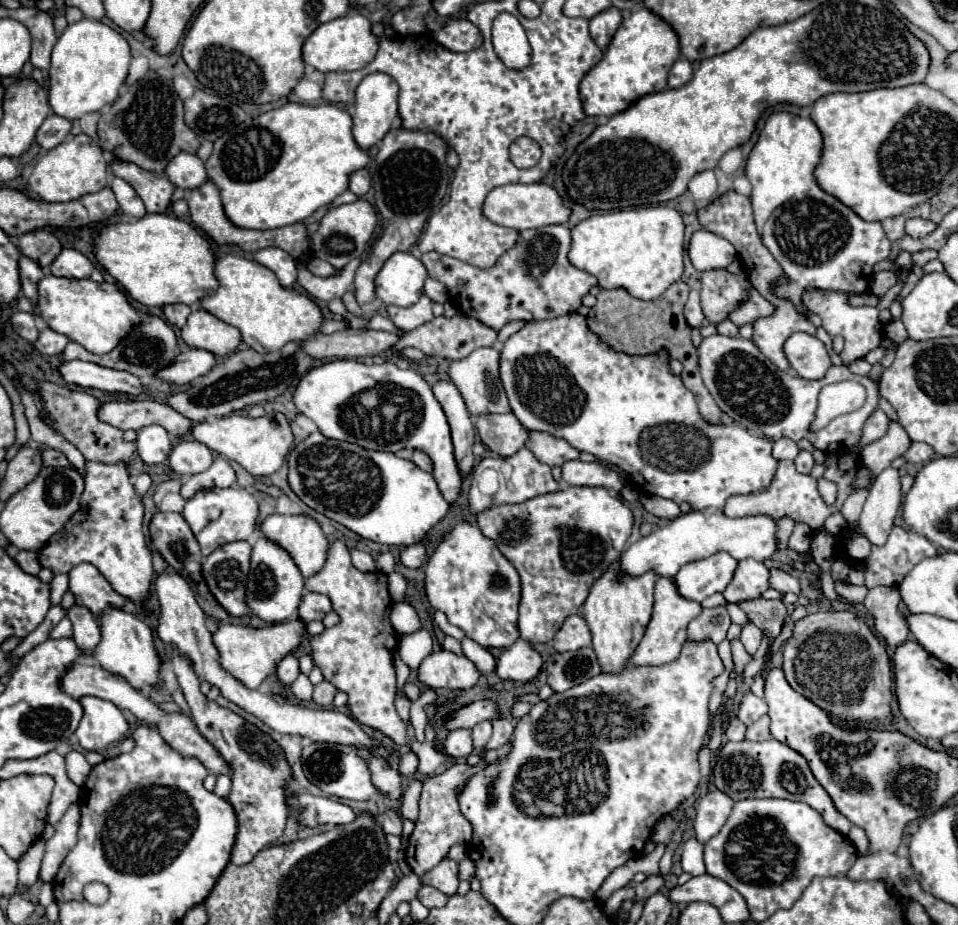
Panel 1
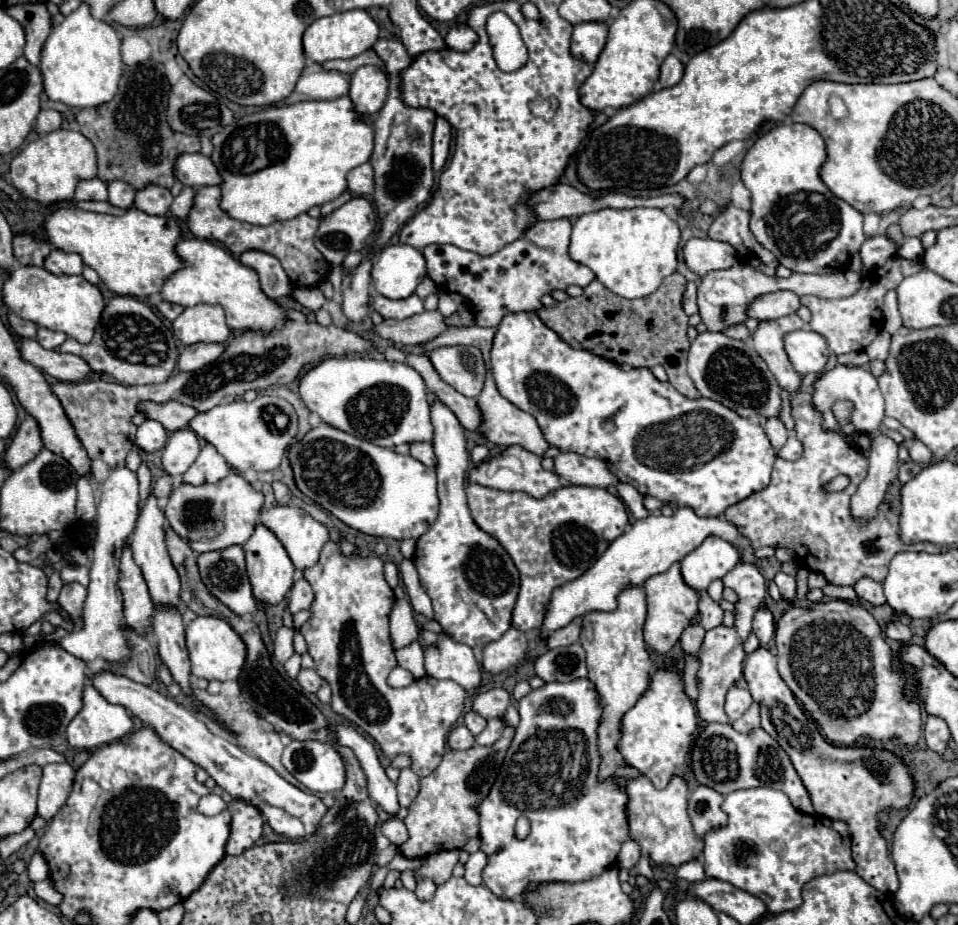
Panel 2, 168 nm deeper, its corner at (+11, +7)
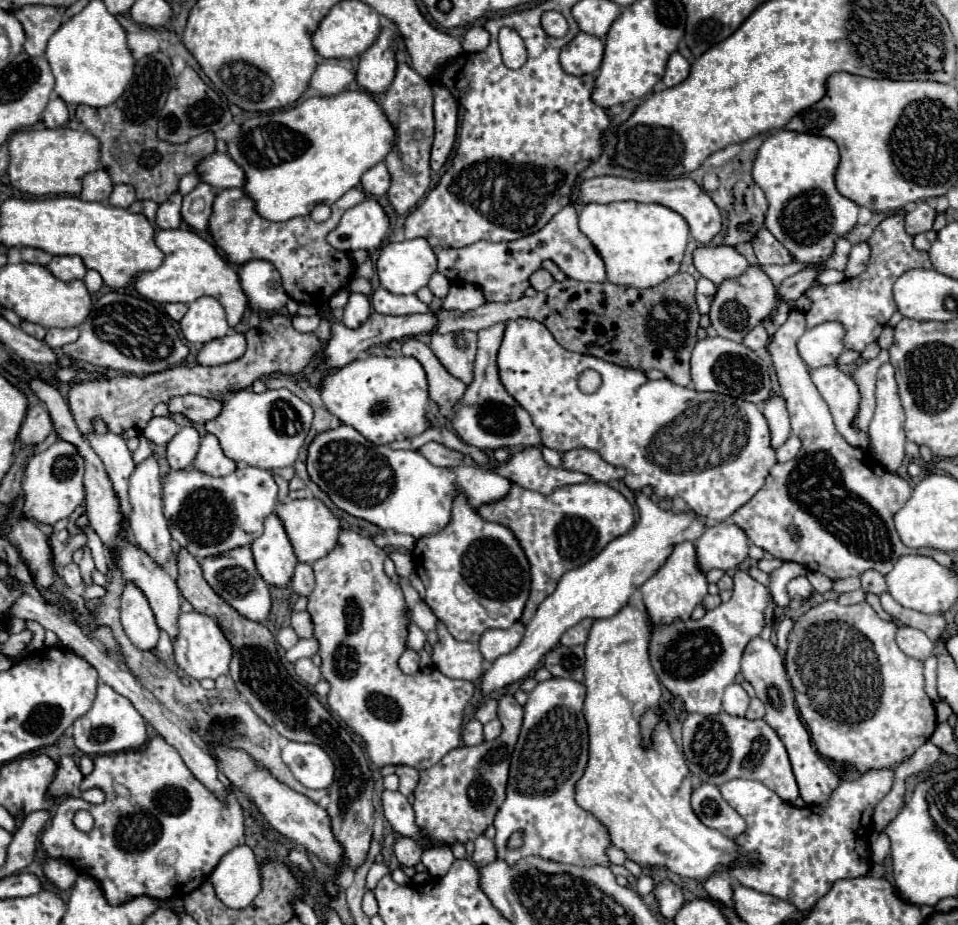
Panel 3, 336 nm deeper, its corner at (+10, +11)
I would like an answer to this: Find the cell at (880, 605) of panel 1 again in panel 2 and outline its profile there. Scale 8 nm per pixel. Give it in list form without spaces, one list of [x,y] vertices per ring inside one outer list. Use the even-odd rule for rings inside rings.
[[[891,622],[887,628],[885,628],[885,634],[891,638],[891,640],[897,640],[901,644],[909,644],[911,642],[911,630],[909,626],[901,624],[901,622]]]

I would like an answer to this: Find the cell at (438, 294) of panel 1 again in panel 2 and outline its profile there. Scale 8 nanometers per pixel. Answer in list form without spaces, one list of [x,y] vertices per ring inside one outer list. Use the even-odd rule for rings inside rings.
[[[425,276],[425,280],[417,286],[417,290],[415,290],[415,294],[421,298],[421,300],[425,300],[429,294],[433,294],[433,292],[437,292],[437,286],[433,284],[433,280],[429,280],[429,276]]]

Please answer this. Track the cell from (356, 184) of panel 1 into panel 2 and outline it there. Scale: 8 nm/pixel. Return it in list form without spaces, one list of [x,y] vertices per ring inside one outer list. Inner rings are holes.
[[[367,162],[363,166],[357,166],[349,172],[349,190],[357,196],[373,194],[373,166]]]

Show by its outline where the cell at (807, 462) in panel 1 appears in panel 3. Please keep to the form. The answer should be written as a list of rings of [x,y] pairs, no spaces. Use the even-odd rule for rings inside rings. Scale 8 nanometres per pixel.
[[[790,436],[778,450],[776,450],[776,458],[778,458],[778,462],[788,462],[788,460],[792,460],[796,454],[798,454],[798,450],[800,450],[800,446],[802,446],[802,442],[798,440],[798,436]]]

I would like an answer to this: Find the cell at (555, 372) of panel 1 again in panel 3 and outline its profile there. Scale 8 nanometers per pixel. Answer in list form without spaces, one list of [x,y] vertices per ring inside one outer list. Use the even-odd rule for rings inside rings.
[[[518,318],[506,322],[504,340],[498,350],[498,370],[504,388],[532,416],[546,448],[556,452],[568,452],[574,448],[594,450],[608,464],[626,470],[624,484],[630,490],[638,492],[644,486],[650,486],[660,498],[678,496],[698,516],[714,520],[728,518],[764,486],[770,468],[776,464],[776,452],[770,446],[770,430],[756,404],[718,392],[696,392],[678,386],[668,378],[650,380],[642,370],[622,368],[596,356],[570,352],[536,320]],[[588,368],[602,376],[602,386],[594,394],[582,394],[576,386],[578,374]]]

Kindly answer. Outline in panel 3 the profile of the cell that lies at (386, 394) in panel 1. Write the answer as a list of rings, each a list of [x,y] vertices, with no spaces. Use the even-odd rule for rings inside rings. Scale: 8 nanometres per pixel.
[[[368,356],[364,360],[354,360],[322,378],[320,396],[330,414],[356,428],[374,444],[390,444],[394,440],[414,438],[430,428],[426,418],[426,374],[422,364],[408,356]]]

